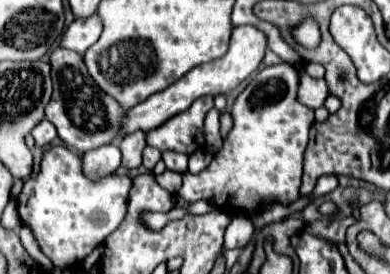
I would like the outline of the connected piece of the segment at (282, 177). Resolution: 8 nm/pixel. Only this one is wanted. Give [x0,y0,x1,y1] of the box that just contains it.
[179,62,313,216]

